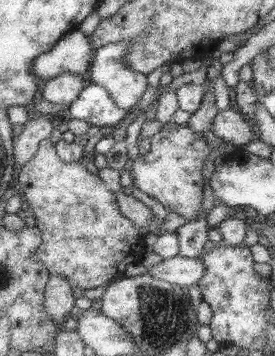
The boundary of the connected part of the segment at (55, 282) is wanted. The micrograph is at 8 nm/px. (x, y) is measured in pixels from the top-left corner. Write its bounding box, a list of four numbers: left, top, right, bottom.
[45,275,76,326]

